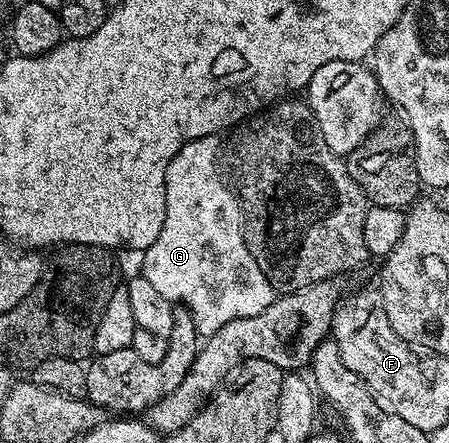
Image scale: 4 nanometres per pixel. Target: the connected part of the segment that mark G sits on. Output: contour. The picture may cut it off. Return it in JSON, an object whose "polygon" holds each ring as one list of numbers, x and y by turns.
{"polygon":[[210,137,185,143,183,149,179,149,179,153,171,161,171,165,167,169,167,177,165,178,165,216,163,217,163,229,159,229,159,237,155,237,152,245,145,248,143,252,145,260,141,263,140,271,143,278,151,281,151,285,155,285,155,289,159,289,159,293,163,293,163,297,167,297,174,304,185,304,191,313,191,317,194,318,198,336,201,337,214,335,219,329,223,329,223,325,227,325,229,321,235,321,241,317,255,317,255,313,263,313,263,309,267,309,267,305,271,305,275,298,271,281,267,281,263,269,259,269,255,257,251,257,249,247,245,243,245,229,241,225,241,204,237,202,237,197,232,186,226,182,223,175,223,180,221,180,221,175,217,172,217,163,219,167,217,141,216,138]]}

